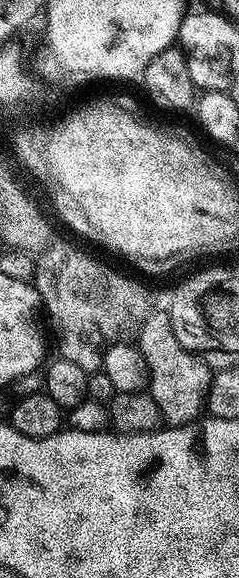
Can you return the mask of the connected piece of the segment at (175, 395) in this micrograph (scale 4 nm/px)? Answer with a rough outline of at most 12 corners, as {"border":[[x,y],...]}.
{"border":[[164,309],[140,325],[146,390],[168,426],[197,421],[213,367]]}

